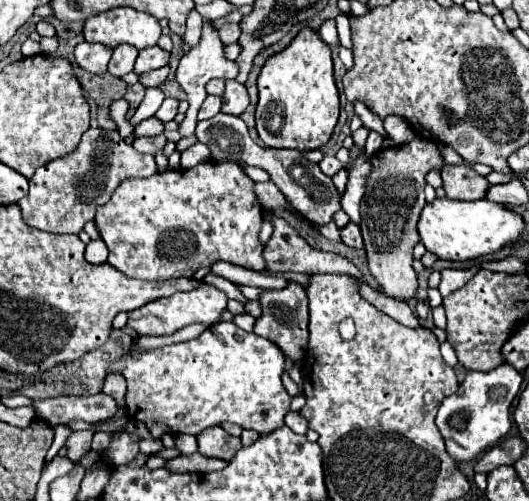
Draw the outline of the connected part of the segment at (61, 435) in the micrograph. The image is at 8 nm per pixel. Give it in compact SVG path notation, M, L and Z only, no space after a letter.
M59 424L59 426L55 426L53 428L55 430L55 440L53 440L53 444L51 444L51 448L49 448L49 452L47 452L47 462L65 446L65 442L67 442L67 438L73 434L73 430L67 426L67 424Z

